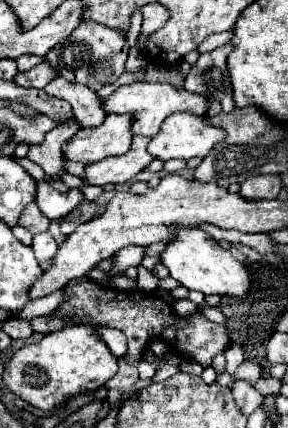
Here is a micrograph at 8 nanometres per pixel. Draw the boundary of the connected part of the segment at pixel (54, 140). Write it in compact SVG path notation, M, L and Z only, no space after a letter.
M66 122L62 126L56 126L48 132L44 138L44 144L40 146L30 146L28 158L35 162L48 174L48 176L58 176L64 168L62 168L62 146L69 141L78 130L80 130L80 122Z

